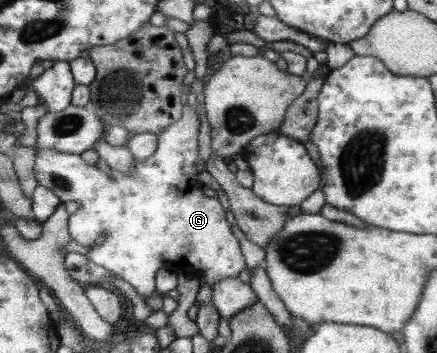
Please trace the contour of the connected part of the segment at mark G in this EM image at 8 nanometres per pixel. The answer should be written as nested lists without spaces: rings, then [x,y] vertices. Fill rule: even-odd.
[[[186,104],[181,120],[158,135],[159,148],[156,153],[146,160],[136,159],[135,172],[130,175],[112,171],[113,179],[96,166],[88,164],[78,154],[63,153],[50,148],[38,149],[35,153],[33,172],[38,184],[46,186],[62,203],[68,200],[80,203],[78,212],[68,219],[68,234],[71,240],[88,248],[87,258],[94,264],[126,280],[145,298],[155,294],[156,272],[160,268],[192,271],[210,287],[214,287],[218,280],[236,278],[246,268],[239,241],[226,220],[224,207],[217,196],[208,197],[202,193],[203,188],[197,179],[200,172],[197,166],[197,161],[200,160],[197,140],[199,125],[196,110]],[[100,235],[104,235],[106,241],[96,244],[95,241]]]

